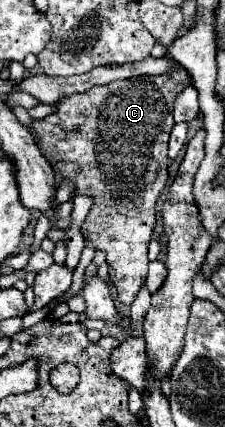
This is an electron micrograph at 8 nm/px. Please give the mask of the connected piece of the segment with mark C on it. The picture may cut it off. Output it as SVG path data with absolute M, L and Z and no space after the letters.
M175 63L173 69L163 75L113 81L109 85L93 87L87 93L65 97L57 103L57 111L53 115L33 121L33 131L39 137L39 149L51 161L57 183L67 177L75 183L77 195L89 195L93 199L91 213L87 215L81 233L97 249L107 253L111 269L109 279L125 305L133 303L147 277L147 245L155 227L155 203L167 185L167 141L175 125L173 101L187 85L191 85L189 73Z

